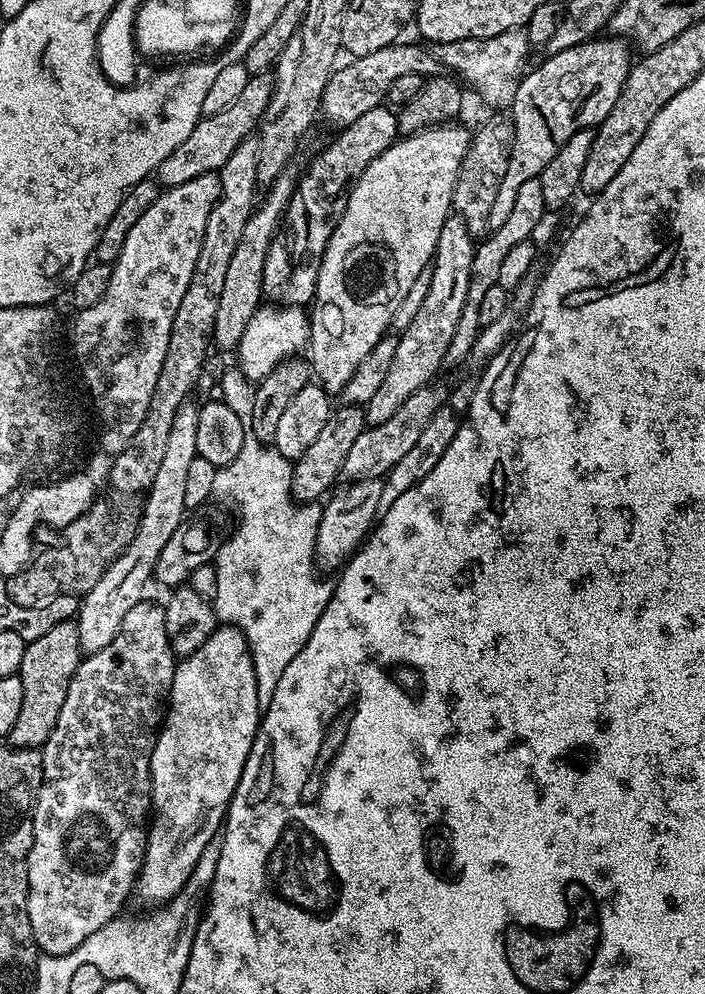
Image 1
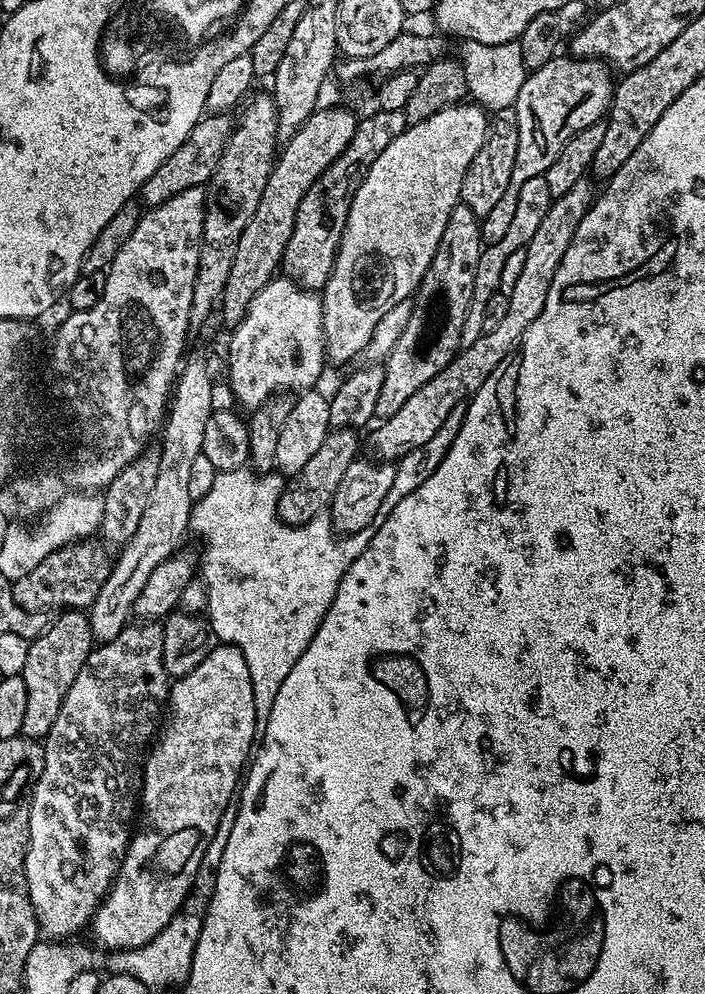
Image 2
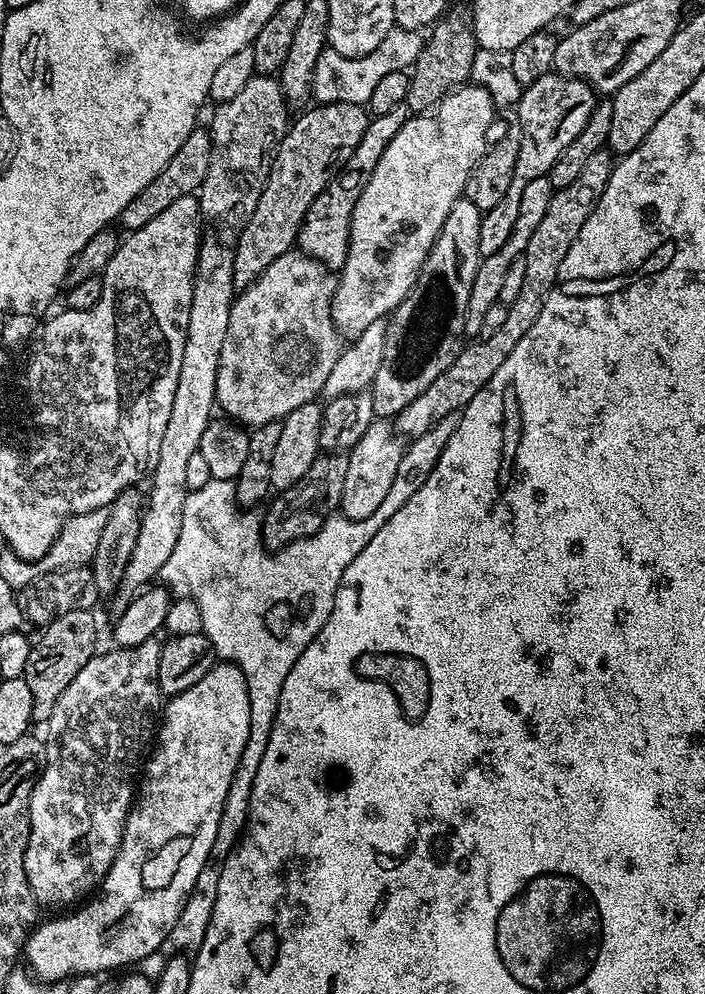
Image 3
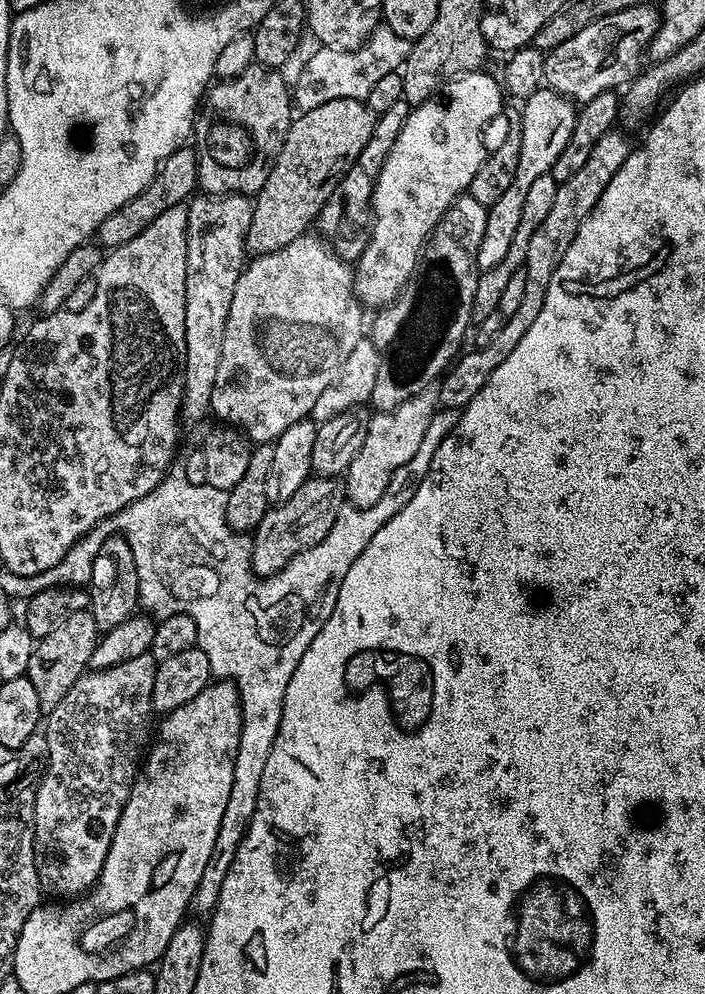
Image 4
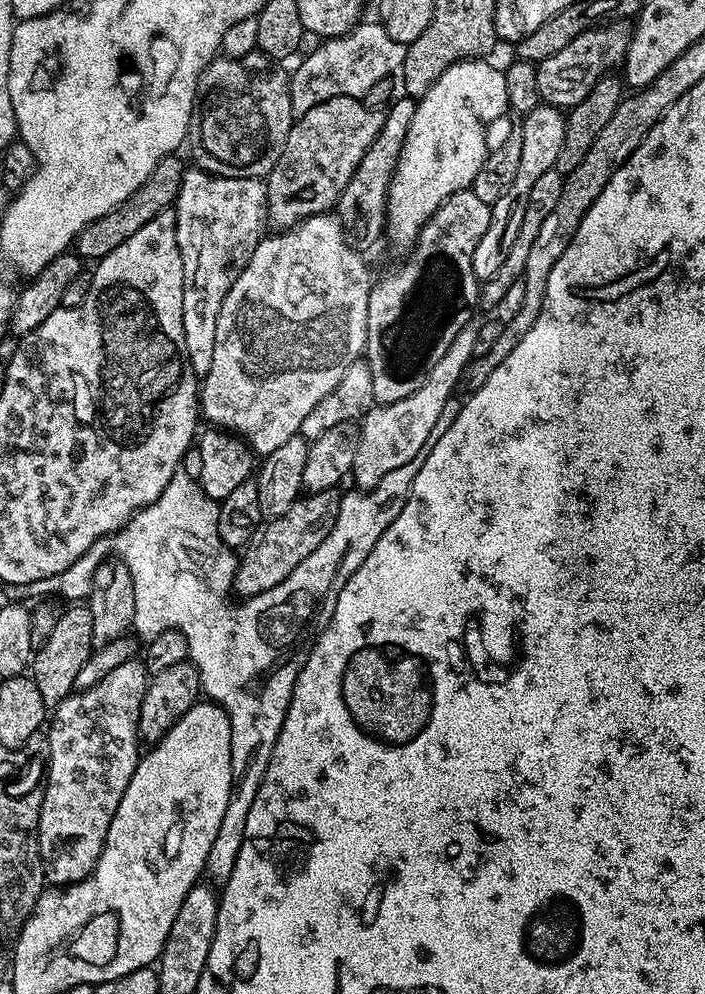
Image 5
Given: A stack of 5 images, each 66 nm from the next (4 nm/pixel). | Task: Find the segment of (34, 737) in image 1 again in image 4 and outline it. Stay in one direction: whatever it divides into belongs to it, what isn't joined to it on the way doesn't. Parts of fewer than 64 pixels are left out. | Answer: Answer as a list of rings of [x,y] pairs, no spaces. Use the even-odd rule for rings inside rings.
[[[88,610],[70,614],[70,618],[50,630],[50,634],[35,641],[26,675],[30,682],[34,682],[41,713],[53,712],[58,702],[62,702],[62,698],[70,694],[70,686],[74,686],[74,682],[78,682],[78,678],[84,675],[97,643],[98,629],[91,611]]]

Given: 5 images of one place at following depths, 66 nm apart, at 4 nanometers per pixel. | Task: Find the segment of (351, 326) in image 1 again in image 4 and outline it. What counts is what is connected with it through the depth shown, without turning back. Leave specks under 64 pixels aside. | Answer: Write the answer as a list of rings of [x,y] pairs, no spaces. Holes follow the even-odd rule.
[[[477,70],[455,76],[444,85],[439,98],[417,104],[409,111],[402,126],[402,134],[398,134],[398,142],[394,142],[376,179],[370,209],[372,221],[368,244],[354,264],[356,299],[361,305],[376,310],[396,299],[407,286],[408,279],[414,275],[428,235],[438,226],[456,197],[465,195],[471,189],[474,174],[478,174],[486,155],[484,127],[499,114],[500,107],[502,112],[505,107],[504,100],[506,101],[501,81],[497,77],[495,80],[490,73],[484,71]]]

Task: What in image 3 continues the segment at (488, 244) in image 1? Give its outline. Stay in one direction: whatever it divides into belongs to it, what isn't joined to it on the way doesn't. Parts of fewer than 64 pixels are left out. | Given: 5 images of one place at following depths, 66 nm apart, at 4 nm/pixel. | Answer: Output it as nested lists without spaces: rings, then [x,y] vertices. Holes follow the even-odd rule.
[[[547,176],[534,178],[534,182],[526,182],[525,188],[522,189],[522,202],[518,205],[518,218],[514,221],[514,231],[496,253],[481,259],[478,274],[474,274],[474,286],[470,286],[470,306],[466,306],[465,337],[479,337],[482,330],[482,317],[489,312],[490,306],[494,306],[494,302],[500,299],[506,273],[510,270],[510,262],[521,259],[526,246],[530,246],[530,237],[534,235],[534,230],[538,230],[538,222],[542,222],[542,217],[550,207],[553,191],[552,183],[548,181]]]

